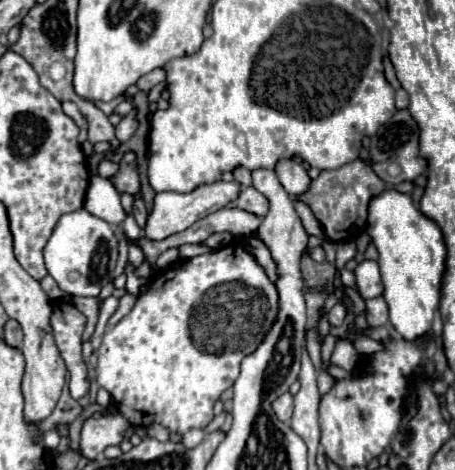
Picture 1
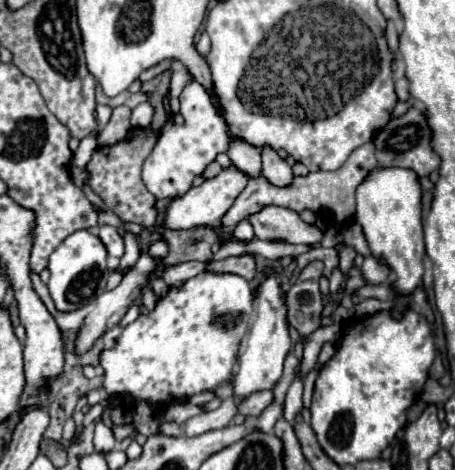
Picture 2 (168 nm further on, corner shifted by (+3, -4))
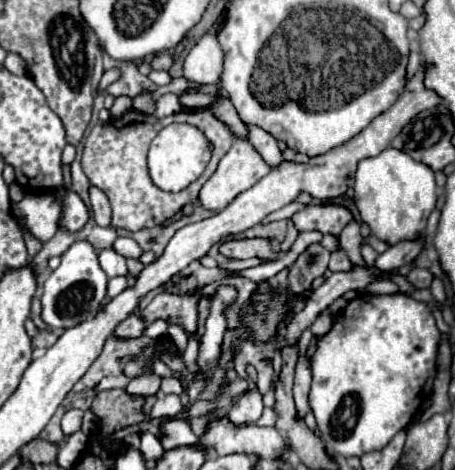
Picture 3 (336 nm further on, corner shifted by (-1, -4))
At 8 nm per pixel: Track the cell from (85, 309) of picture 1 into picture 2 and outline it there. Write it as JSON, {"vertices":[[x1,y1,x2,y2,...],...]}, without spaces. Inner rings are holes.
{"vertices":[[128,231,126,233,126,237,124,237,124,243,126,243,126,253,124,253,124,257,120,259,120,271,124,271,126,267,132,267,136,261,138,261,138,257,140,257,140,249,138,249,138,241,136,241,136,237]]}

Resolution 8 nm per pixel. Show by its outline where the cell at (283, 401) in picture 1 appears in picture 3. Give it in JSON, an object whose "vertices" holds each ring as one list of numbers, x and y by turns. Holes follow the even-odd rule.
{"vertices":[[254,389,240,395,240,399,232,405,228,417,236,425,248,425,248,423,256,423,262,417,262,409,264,409,262,393]]}

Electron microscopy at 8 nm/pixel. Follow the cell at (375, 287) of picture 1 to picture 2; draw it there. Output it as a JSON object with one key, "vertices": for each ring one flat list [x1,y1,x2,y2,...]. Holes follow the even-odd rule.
{"vertices":[[370,255,370,257,366,257,364,263,362,263,362,275,364,275,364,279,368,279,368,283,378,285,378,283,388,281,390,269,388,269,380,259,376,259,374,255]]}

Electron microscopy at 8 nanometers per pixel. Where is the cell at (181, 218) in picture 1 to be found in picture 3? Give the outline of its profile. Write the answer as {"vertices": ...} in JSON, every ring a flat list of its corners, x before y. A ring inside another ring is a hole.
{"vertices":[[234,141,230,151,218,163,218,169,214,171,214,175,200,189,198,201,208,211,222,211,230,201,236,199,236,195,240,195,244,189,250,189,268,171,270,171,268,165,260,157,260,153,256,153,256,149,252,149,250,141]]}

